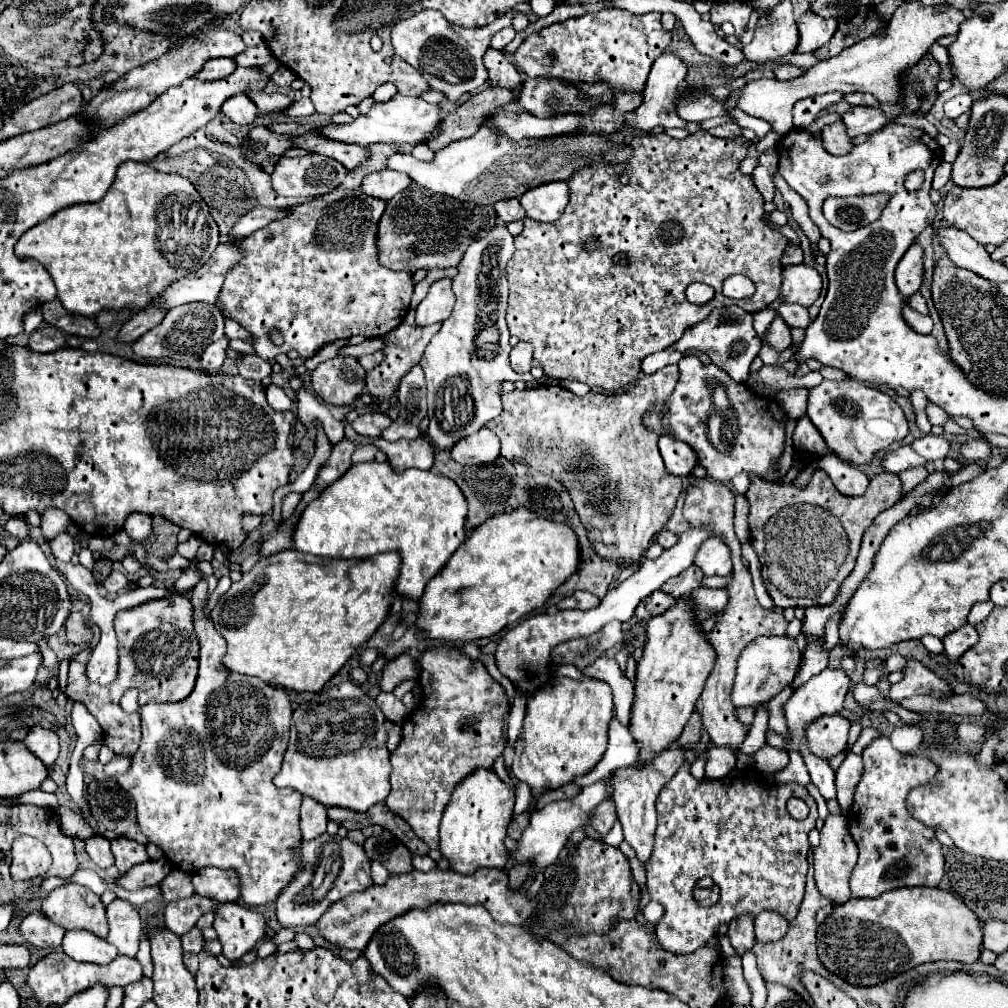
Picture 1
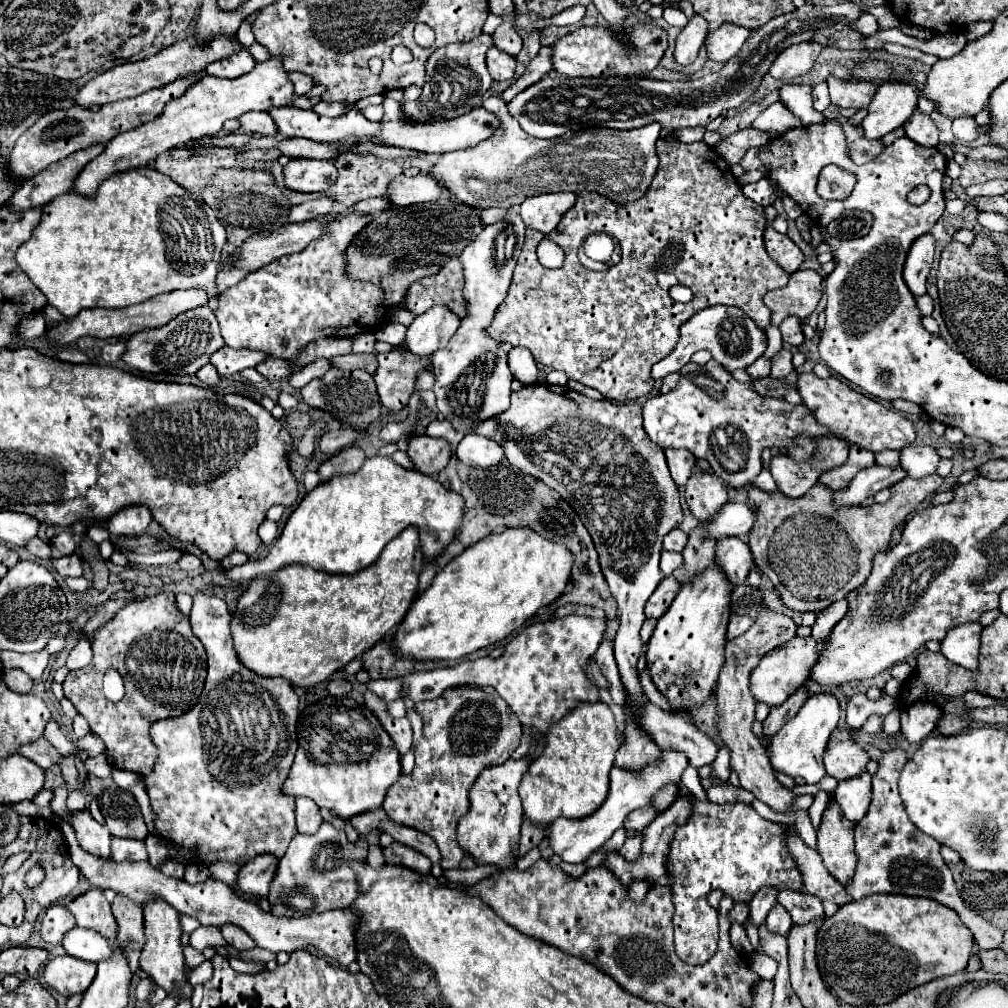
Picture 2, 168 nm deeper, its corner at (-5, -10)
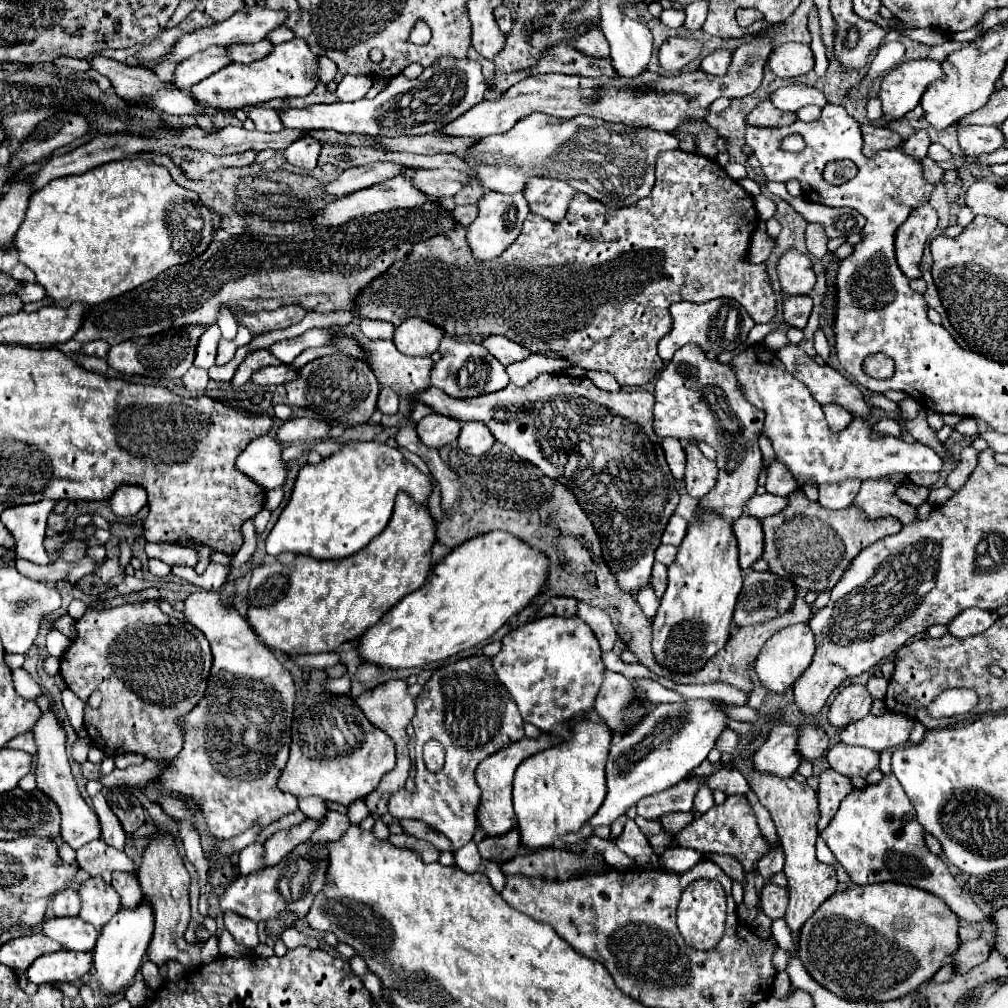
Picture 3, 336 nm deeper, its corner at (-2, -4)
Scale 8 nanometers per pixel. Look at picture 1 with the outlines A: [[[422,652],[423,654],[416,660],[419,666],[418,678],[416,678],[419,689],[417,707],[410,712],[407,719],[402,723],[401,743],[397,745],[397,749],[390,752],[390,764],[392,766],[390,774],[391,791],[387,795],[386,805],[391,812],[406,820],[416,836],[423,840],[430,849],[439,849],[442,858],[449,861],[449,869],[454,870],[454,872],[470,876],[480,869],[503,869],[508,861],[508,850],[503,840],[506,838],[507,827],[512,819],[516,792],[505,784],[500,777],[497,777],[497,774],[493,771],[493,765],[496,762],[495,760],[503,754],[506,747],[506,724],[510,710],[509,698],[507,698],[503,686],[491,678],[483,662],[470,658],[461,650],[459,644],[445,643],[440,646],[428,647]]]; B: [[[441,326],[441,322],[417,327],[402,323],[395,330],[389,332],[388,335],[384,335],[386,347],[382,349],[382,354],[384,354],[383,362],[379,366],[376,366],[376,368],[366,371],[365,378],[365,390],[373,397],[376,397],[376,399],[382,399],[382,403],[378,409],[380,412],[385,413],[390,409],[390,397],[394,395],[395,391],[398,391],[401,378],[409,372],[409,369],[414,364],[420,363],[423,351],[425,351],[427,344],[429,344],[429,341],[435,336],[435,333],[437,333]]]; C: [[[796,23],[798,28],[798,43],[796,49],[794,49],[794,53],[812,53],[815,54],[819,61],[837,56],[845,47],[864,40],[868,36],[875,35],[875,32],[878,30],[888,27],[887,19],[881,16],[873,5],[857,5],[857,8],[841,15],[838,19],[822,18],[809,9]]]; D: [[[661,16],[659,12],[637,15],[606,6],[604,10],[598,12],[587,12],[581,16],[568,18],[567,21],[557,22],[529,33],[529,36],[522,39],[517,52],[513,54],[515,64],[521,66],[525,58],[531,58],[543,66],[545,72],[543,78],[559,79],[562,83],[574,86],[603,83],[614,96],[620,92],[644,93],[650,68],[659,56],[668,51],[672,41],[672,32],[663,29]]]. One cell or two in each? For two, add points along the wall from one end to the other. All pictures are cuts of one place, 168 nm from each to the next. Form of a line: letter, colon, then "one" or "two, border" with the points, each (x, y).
A: two, border (492, 769), (479, 767), (452, 791), (442, 811), (438, 825), (438, 848)
B: one
C: two, border (838, 19), (830, 38), (811, 52)
D: one

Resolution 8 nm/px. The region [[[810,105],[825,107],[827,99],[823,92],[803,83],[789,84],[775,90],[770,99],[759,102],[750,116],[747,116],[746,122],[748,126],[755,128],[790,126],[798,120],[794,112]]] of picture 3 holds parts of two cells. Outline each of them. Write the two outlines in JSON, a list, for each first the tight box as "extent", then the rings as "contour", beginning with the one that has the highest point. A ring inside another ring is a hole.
[{"extent":[770,83,827,113],"contour":[[[793,83],[778,88],[771,94],[770,100],[779,110],[791,113],[804,108],[804,106],[825,107],[827,105],[827,99],[823,92],[815,87],[805,86],[803,83]]]},{"extent":[746,99,798,128],"contour":[[[770,99],[759,102],[746,118],[747,125],[755,128],[781,128],[790,126],[795,120],[798,118],[794,113],[779,110]]]}]

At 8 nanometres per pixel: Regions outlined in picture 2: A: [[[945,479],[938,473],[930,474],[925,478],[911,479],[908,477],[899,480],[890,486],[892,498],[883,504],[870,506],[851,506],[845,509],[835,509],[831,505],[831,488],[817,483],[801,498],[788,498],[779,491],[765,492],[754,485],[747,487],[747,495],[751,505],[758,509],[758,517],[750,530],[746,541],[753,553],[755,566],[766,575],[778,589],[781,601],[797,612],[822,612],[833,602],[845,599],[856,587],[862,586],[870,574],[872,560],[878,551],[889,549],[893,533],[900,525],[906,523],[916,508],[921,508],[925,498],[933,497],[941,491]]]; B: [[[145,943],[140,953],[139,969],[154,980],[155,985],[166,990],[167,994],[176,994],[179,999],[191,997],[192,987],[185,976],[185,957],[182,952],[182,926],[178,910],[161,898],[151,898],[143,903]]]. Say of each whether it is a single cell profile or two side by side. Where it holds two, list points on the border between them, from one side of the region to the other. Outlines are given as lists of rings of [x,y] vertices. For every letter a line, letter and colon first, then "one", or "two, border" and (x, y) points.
A: one
B: one

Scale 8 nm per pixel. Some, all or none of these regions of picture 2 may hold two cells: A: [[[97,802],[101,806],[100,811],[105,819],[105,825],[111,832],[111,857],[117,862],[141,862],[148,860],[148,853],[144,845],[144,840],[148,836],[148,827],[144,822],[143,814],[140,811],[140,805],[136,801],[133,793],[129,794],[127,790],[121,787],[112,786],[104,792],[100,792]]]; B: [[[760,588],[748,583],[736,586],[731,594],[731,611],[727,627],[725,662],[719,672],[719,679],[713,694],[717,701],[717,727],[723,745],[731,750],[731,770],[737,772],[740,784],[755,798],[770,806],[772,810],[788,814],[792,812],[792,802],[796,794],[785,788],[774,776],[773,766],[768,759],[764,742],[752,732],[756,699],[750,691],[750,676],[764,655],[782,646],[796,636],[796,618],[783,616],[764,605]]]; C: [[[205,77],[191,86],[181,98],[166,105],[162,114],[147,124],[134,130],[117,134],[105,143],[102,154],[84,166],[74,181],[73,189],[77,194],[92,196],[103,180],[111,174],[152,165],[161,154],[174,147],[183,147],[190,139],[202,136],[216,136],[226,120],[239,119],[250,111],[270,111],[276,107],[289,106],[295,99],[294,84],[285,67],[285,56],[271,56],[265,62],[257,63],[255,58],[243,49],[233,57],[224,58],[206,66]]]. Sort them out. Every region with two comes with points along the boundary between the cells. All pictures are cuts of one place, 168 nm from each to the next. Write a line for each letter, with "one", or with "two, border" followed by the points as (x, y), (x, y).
A: two, border (111, 835), (135, 838), (142, 841)
B: two, border (764, 605), (757, 614), (755, 621), (745, 631), (727, 640)
C: two, border (257, 63), (249, 71), (237, 77), (218, 77), (206, 73)

